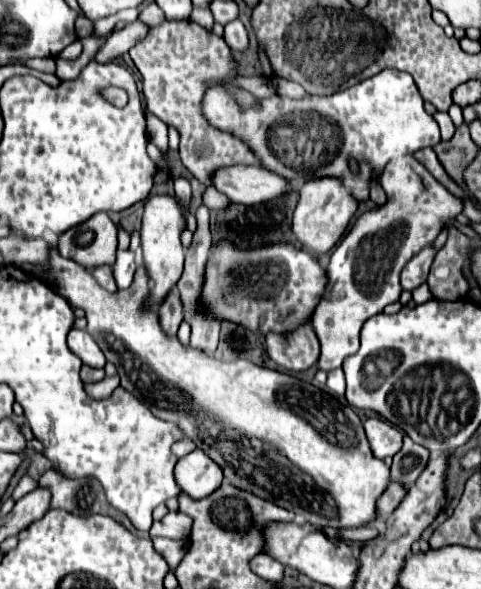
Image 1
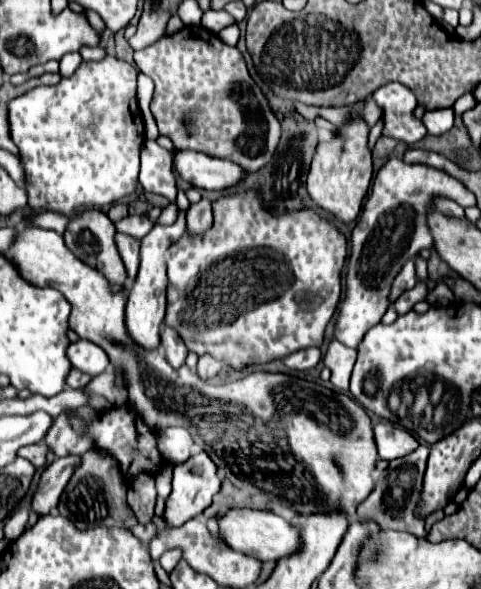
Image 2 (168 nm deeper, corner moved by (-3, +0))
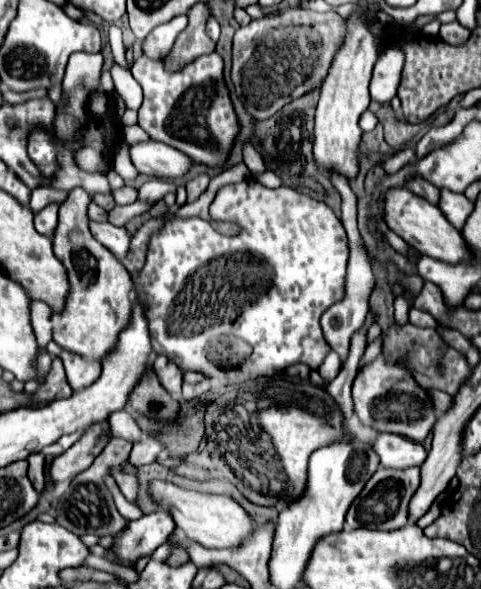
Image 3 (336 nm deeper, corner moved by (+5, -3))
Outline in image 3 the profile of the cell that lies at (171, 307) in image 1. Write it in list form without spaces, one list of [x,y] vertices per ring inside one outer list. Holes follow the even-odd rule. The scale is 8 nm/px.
[[[157,356],[155,358],[155,364],[153,364],[153,370],[161,382],[161,386],[173,394],[173,396],[179,396],[181,394],[181,384],[183,384],[183,372],[177,368],[177,364],[173,364],[169,358],[165,356]]]

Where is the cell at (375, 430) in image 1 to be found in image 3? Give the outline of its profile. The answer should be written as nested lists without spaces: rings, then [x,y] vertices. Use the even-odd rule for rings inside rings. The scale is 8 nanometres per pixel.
[[[379,434],[373,442],[373,448],[381,456],[381,464],[385,468],[421,466],[427,458],[427,450],[423,448],[423,444],[395,434]]]

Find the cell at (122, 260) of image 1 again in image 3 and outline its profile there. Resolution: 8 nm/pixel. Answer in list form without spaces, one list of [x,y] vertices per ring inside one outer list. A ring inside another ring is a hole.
[[[93,222],[89,224],[91,228],[91,234],[95,240],[99,240],[105,248],[109,248],[115,258],[123,260],[125,254],[127,254],[127,248],[129,248],[129,242],[131,242],[131,236],[125,228],[117,228],[109,222]]]

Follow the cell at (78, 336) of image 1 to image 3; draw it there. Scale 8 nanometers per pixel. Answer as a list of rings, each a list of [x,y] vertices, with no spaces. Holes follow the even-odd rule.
[[[51,342],[47,346],[47,352],[53,354],[53,356],[59,356],[65,364],[65,372],[67,372],[67,380],[69,380],[69,386],[73,388],[73,392],[79,392],[87,386],[91,386],[99,374],[101,374],[101,366],[99,362],[91,362],[91,360],[83,360],[81,356],[75,356],[75,354],[67,354],[67,352],[61,352],[61,348]]]

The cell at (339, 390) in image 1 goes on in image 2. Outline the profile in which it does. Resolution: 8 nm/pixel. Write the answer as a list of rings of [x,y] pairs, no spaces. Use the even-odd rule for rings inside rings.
[[[331,341],[327,355],[325,355],[325,365],[331,369],[331,383],[341,389],[341,391],[349,391],[347,389],[347,381],[351,377],[351,369],[355,365],[355,349],[347,349],[345,345],[339,345],[339,341]]]

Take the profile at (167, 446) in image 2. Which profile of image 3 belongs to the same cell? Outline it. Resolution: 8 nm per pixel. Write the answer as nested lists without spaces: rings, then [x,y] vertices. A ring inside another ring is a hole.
[[[145,436],[139,444],[133,444],[133,450],[131,450],[129,458],[127,458],[127,464],[131,464],[131,466],[143,466],[143,464],[149,464],[149,462],[155,462],[155,458],[161,452],[163,452],[161,442],[157,442],[151,436]]]

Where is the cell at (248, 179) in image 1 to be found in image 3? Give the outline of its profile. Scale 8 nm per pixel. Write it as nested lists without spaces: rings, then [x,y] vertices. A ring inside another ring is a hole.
[[[155,140],[129,146],[129,156],[137,172],[153,178],[181,178],[191,168],[189,156],[183,156],[183,152]]]

